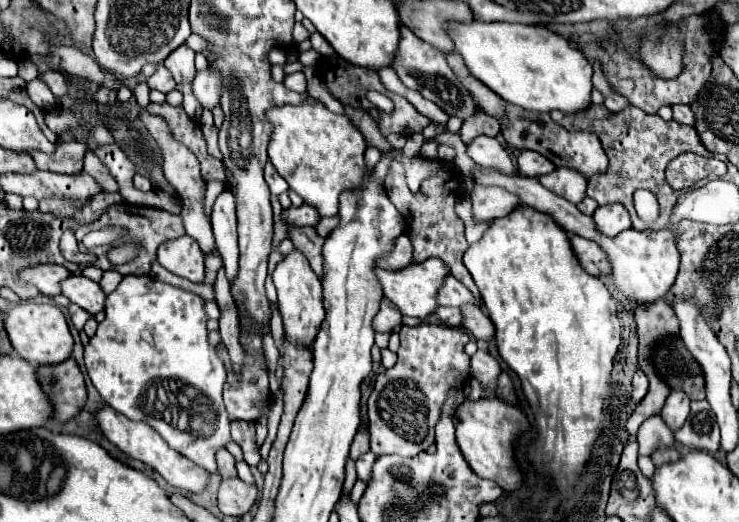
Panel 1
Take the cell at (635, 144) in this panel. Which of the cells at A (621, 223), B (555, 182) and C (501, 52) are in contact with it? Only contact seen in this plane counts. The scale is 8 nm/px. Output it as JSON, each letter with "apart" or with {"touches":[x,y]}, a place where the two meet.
{"A":{"touches":[623,207]},"B":{"touches":[586,187]},"C":{"touches":[570,113]}}

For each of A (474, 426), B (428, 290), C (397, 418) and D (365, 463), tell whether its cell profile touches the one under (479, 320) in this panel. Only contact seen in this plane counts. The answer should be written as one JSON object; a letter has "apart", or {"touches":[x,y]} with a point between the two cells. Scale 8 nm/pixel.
{"A":"apart","B":"apart","C":{"touches":[467,332]},"D":"apart"}

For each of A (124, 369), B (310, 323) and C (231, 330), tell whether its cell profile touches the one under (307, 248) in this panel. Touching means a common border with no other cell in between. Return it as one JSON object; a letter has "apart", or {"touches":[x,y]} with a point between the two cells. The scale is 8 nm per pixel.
{"A":"apart","B":{"touches":[309,262]},"C":"apart"}

